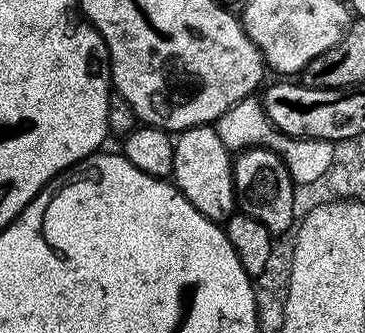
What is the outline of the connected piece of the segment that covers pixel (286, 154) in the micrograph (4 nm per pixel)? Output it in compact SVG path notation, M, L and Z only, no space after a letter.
M254 96L244 99L243 102L237 102L231 110L221 114L216 129L220 140L224 140L224 144L231 152L248 150L251 146L266 146L269 150L275 150L277 154L282 155L295 186L312 184L332 167L335 143L315 138L290 138L282 134L275 126L270 125L261 101Z

